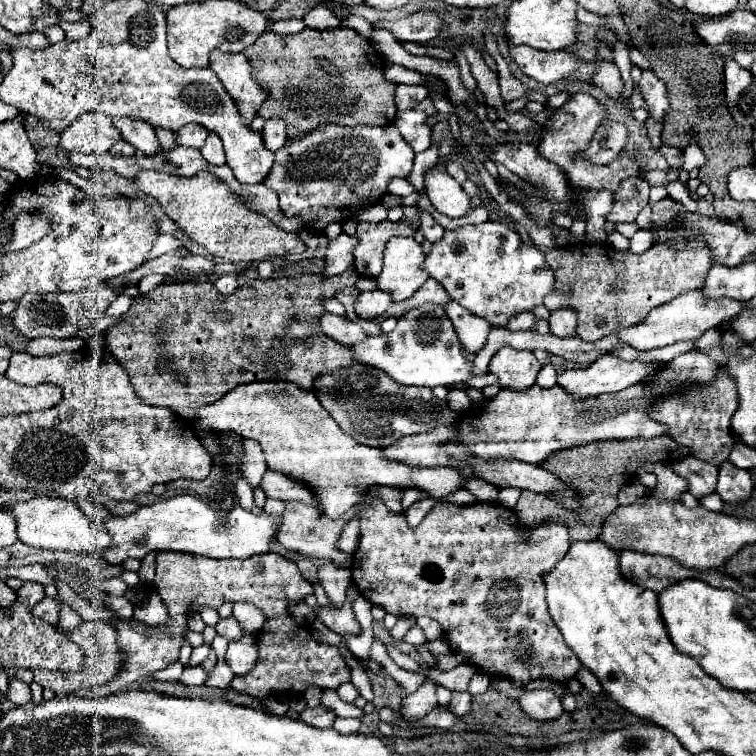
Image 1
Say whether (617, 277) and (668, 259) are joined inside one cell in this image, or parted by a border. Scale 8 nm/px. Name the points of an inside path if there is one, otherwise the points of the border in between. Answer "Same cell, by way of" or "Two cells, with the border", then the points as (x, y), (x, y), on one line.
Same cell, by way of (645, 266)

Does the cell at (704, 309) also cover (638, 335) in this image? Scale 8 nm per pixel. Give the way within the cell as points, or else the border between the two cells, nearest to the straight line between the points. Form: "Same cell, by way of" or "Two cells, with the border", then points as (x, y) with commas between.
Same cell, by way of (671, 319)

